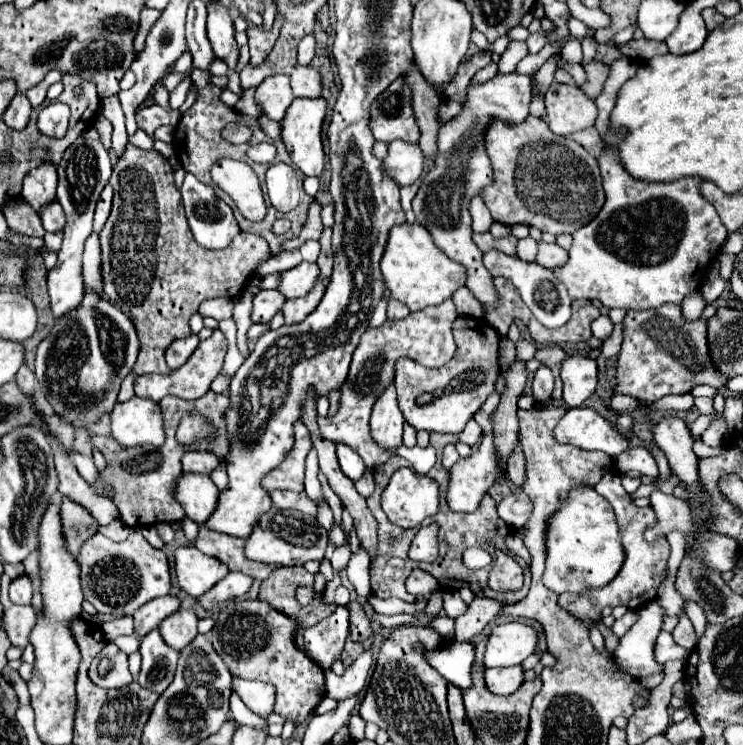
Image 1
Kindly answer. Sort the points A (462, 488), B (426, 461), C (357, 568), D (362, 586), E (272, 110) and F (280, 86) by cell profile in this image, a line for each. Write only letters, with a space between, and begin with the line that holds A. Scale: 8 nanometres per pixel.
A
B
C D
E F

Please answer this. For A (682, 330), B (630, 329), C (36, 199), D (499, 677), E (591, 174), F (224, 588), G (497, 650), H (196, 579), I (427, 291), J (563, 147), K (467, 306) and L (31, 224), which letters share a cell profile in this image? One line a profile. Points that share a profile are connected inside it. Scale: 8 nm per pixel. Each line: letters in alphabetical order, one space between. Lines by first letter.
A B
C
D
E J
F
G
H
I
K
L

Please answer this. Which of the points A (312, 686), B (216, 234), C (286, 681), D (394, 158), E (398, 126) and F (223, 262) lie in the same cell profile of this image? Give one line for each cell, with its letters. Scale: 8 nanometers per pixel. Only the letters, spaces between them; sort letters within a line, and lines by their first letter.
A C
B
D
E
F

